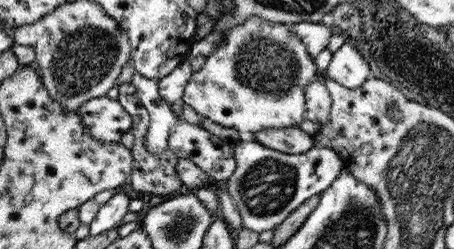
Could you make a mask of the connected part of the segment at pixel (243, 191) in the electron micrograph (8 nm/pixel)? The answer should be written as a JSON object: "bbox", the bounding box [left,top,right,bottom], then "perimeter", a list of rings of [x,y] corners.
{"bbox":[225,138,344,233],"perimeter":[[[249,138],[233,144],[233,157],[235,169],[225,180],[226,193],[239,212],[241,228],[258,233],[272,231],[307,198],[328,188],[340,169],[344,168],[340,157],[326,147],[313,146],[301,153],[286,154]]]}

